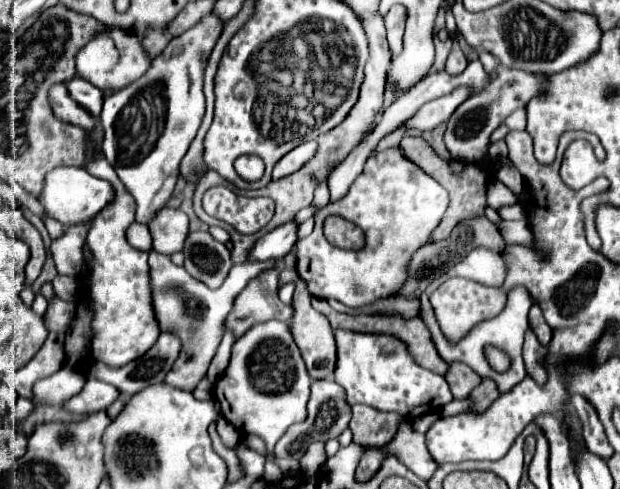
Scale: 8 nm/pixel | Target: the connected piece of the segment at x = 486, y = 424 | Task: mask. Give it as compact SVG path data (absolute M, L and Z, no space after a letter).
M548 363L550 379L544 387L538 387L530 377L526 377L518 387L512 391L500 395L500 399L490 407L490 411L482 415L468 415L460 413L454 417L440 417L438 421L432 423L432 427L426 431L426 447L434 461L438 465L442 463L458 463L458 461L468 461L468 459L488 459L496 461L506 455L506 451L512 447L514 439L524 431L528 423L540 413L556 413L562 415L568 411L568 395L564 391L562 379L554 369L554 363Z

